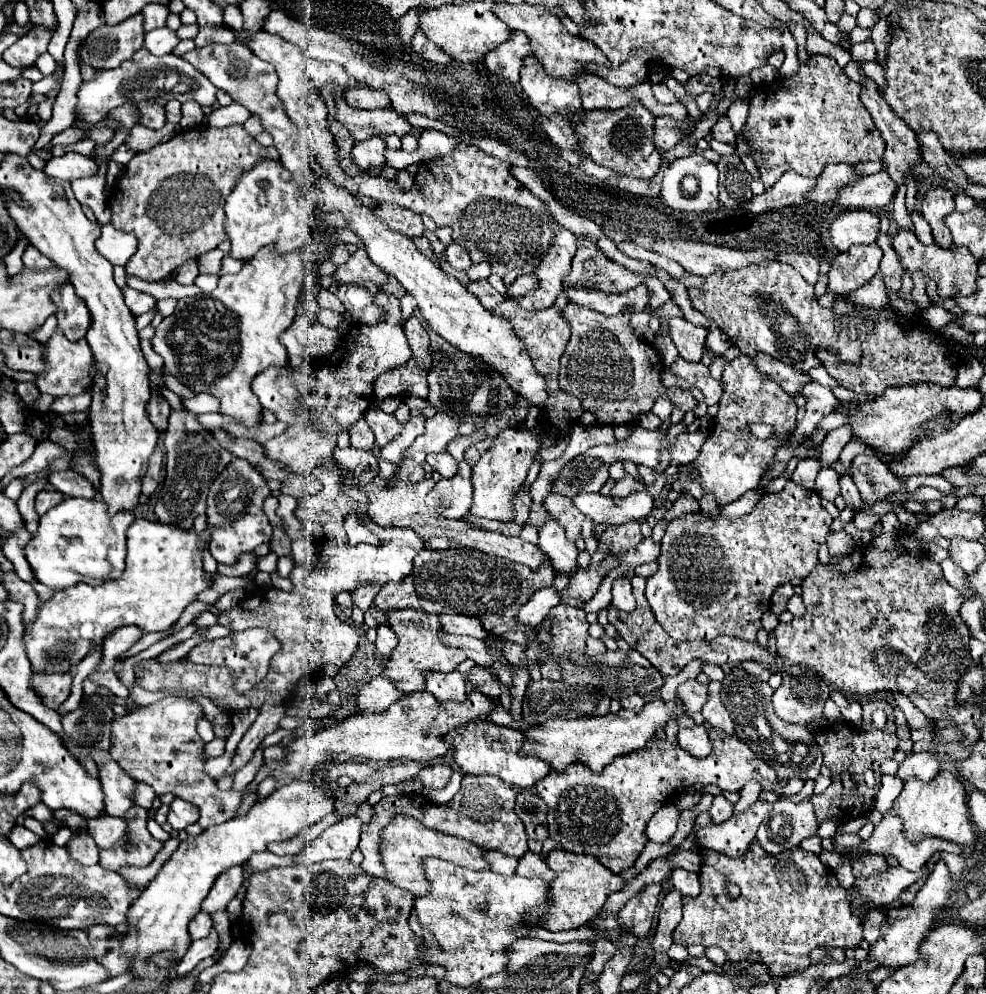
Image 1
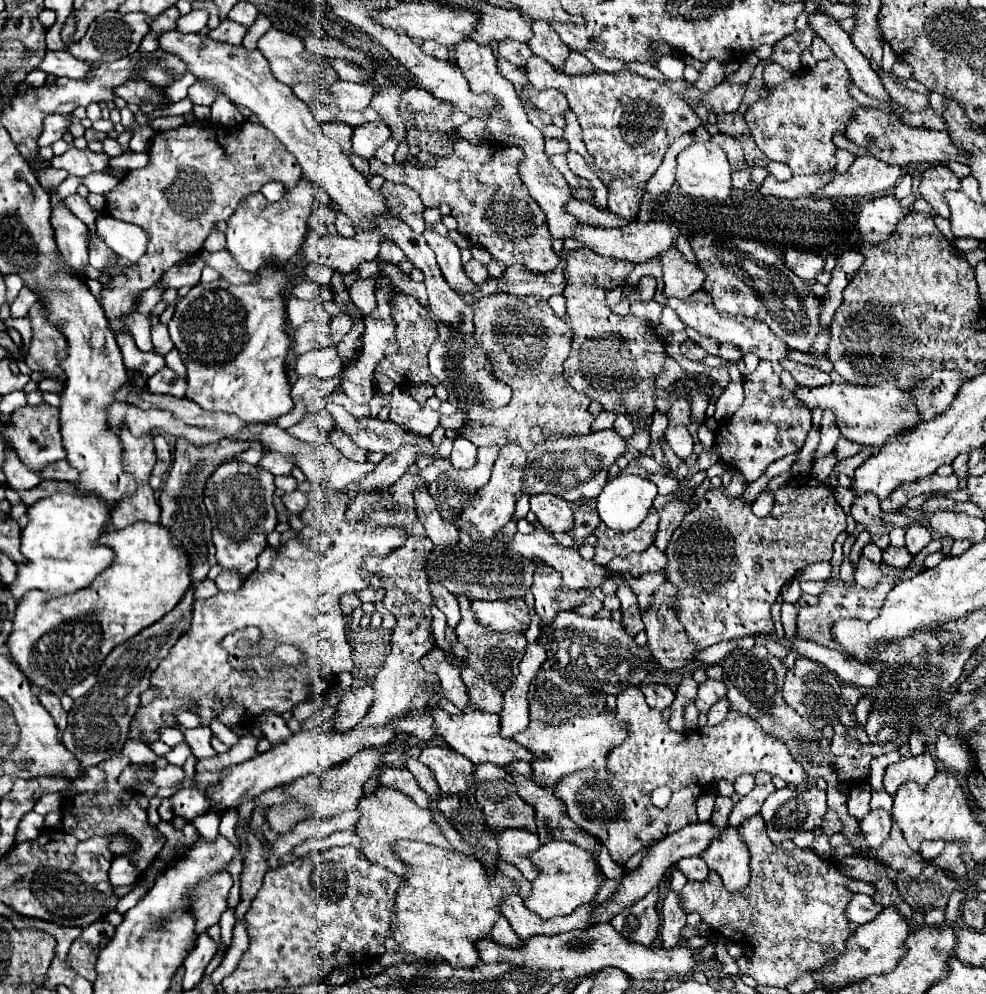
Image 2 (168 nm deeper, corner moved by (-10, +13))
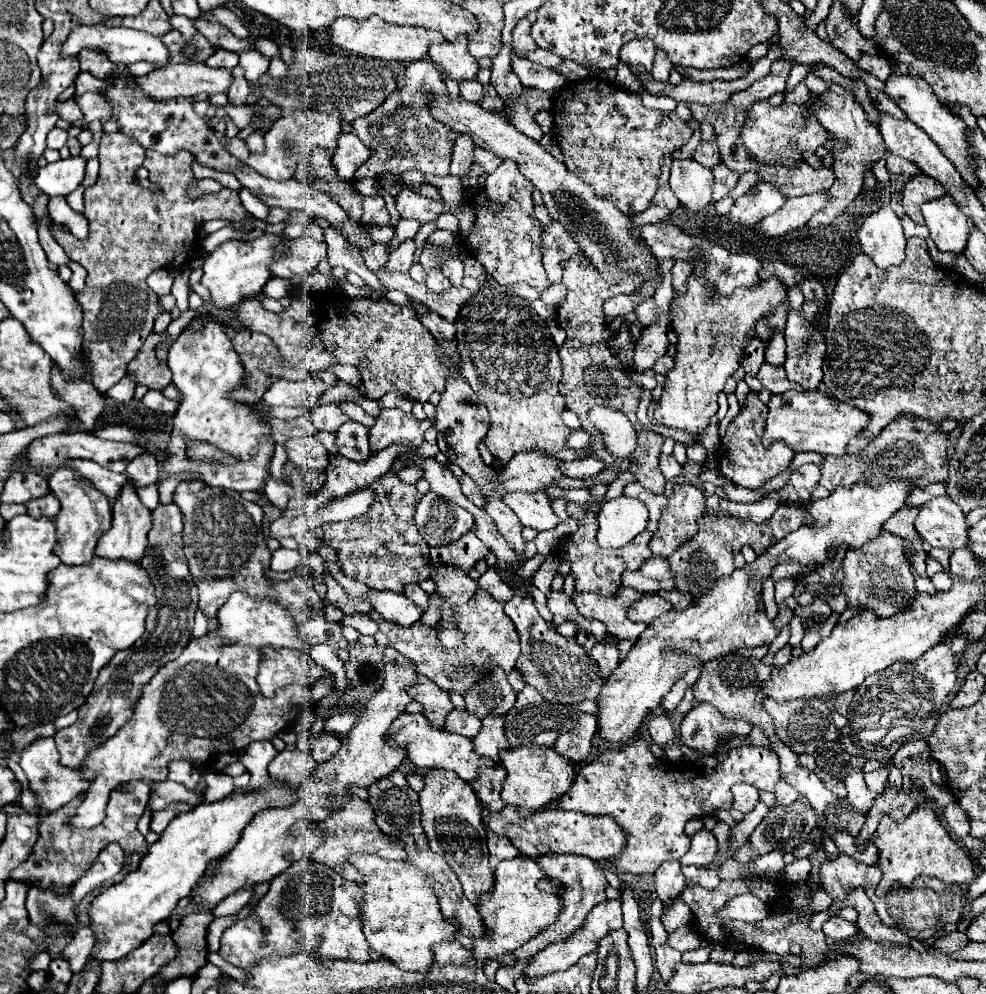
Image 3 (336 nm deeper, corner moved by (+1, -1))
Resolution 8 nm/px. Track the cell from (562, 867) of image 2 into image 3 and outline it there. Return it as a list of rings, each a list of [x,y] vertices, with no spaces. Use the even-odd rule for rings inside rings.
[[[516,857],[498,863],[494,871],[492,895],[484,895],[478,907],[482,923],[486,927],[486,935],[482,935],[482,939],[474,939],[474,947],[470,949],[478,967],[484,967],[484,963],[494,957],[502,957],[504,953],[518,949],[546,925],[556,921],[556,915],[562,909],[562,899],[558,895],[538,891],[536,881],[540,877],[544,877],[544,871],[534,859]]]

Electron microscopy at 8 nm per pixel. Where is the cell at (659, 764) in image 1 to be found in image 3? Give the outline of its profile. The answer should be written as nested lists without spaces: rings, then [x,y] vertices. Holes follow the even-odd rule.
[[[632,739],[624,743],[624,747],[612,747],[610,751],[600,753],[592,763],[582,765],[582,779],[576,777],[572,787],[558,799],[558,807],[566,811],[582,811],[588,815],[610,815],[614,817],[620,827],[624,827],[628,841],[622,853],[606,861],[604,867],[614,869],[616,873],[632,873],[632,875],[642,875],[642,873],[654,873],[660,863],[664,861],[674,861],[680,859],[688,847],[690,839],[684,833],[684,825],[690,819],[696,817],[710,817],[714,815],[716,809],[732,809],[732,793],[730,787],[734,783],[750,783],[756,789],[766,789],[772,791],[780,779],[780,761],[778,755],[766,747],[756,747],[756,745],[742,745],[736,747],[728,753],[724,761],[718,763],[718,769],[712,775],[704,775],[696,769],[690,769],[684,763],[672,763],[672,761],[662,761],[656,759],[644,739]]]

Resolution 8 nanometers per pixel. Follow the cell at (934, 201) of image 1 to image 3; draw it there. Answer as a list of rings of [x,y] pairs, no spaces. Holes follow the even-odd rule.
[[[916,175],[906,183],[906,187],[902,191],[902,205],[904,205],[906,215],[914,223],[922,225],[924,217],[920,213],[920,205],[926,201],[932,201],[936,197],[942,197],[942,195],[944,195],[944,189],[940,187],[940,183],[936,183],[936,179],[928,177],[928,175]]]

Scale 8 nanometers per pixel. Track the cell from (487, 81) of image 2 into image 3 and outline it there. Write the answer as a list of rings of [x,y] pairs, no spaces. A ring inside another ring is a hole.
[[[460,35],[456,43],[434,43],[430,47],[430,59],[444,71],[444,75],[460,81],[460,79],[476,79],[478,63],[468,53],[468,39]]]

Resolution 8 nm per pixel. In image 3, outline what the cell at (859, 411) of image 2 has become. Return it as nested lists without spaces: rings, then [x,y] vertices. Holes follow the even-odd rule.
[[[786,391],[772,395],[768,401],[768,417],[762,441],[764,447],[774,441],[784,441],[794,453],[814,451],[820,455],[844,455],[850,437],[856,437],[866,423],[868,413],[844,403],[836,405],[834,399],[822,391]]]

